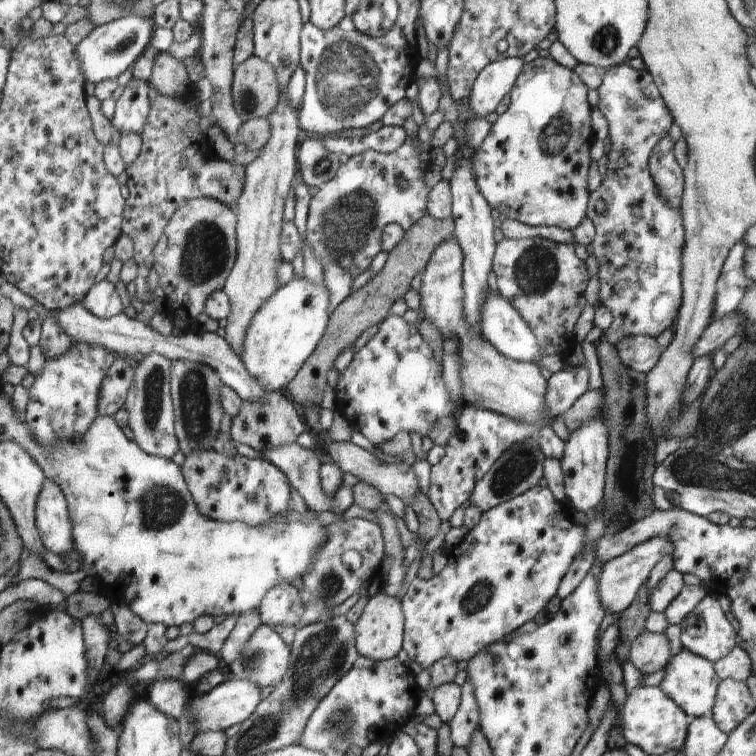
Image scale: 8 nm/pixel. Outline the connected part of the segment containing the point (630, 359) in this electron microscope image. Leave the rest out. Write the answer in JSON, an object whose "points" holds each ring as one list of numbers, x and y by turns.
{"points":[[640,334,624,336,620,344,616,344,620,360,633,371,650,372,658,362,663,348,655,338]]}

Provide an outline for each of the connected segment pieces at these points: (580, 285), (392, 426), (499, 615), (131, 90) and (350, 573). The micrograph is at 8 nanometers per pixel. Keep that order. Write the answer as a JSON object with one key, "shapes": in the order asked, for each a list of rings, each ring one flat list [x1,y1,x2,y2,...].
{"shapes":[[[540,236,520,240,504,237,498,242,492,270,496,273,498,293,528,323,542,348,542,354,560,354,564,344,574,342,574,326,586,306,582,290,588,284,588,272,586,264,578,260,572,246]],[[388,316,379,325,376,335,356,353,354,359,344,372,340,373,336,392,335,412,344,416,352,428,360,432,375,446,390,442,396,432,418,432,420,436,428,436,434,422,442,416,457,415,463,404,455,403,450,398,446,382,442,378,442,363,436,362,432,348,420,336,417,324,411,325,399,316]],[[539,485,510,500,496,505,481,516,478,524,468,531,460,544,448,550,448,562,443,570,428,580,414,577,403,596,407,616,404,652,423,669,450,656,454,662,470,662,485,647,502,641,522,626,555,598,559,584,574,558,584,548,586,527,564,518,560,500,550,488]],[[132,78,117,96,117,111,113,124,122,136,131,133,144,135,153,110,151,84]],[[360,517,348,518,326,526,326,534,326,542,316,552,310,572,306,572,306,576,302,576,299,582,304,584,304,590,299,589,304,614,296,628,330,620,330,614,336,613,337,606,361,587,368,585,374,570,380,569,382,564,385,550,383,534,378,524]]]}

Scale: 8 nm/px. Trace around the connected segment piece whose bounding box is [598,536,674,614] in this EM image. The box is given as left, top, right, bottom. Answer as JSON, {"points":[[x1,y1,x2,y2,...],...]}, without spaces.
{"points":[[656,536,656,538,639,544,623,555,603,563,603,571,598,580,600,602,602,602,604,610,607,610,610,614,620,614,626,611,639,594,639,589,647,582,654,565,672,552,674,552,674,544,668,538]]}

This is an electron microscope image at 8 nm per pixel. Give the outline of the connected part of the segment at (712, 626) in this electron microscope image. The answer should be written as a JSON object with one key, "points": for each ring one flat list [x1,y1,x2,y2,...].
{"points":[[710,595,702,598,679,625,683,648,713,663,730,654,738,642,718,600]]}

